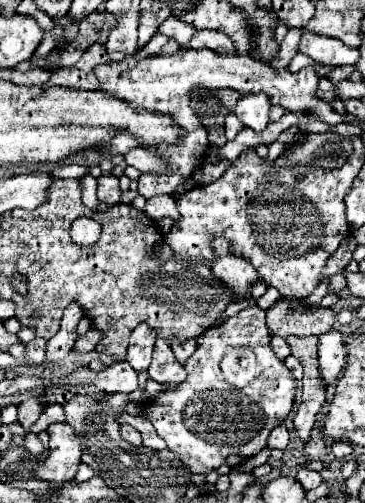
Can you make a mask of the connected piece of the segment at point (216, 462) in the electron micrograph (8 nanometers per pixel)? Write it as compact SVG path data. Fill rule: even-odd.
M256 305L242 309L222 325L206 329L206 333L202 333L196 341L200 341L196 351L184 361L184 371L188 373L186 381L174 385L166 393L156 395L144 405L140 417L152 421L168 449L184 461L190 473L208 473L210 469L218 469L228 455L252 457L266 445L270 431L284 421L292 409L296 379L292 371L272 353L264 311Z

